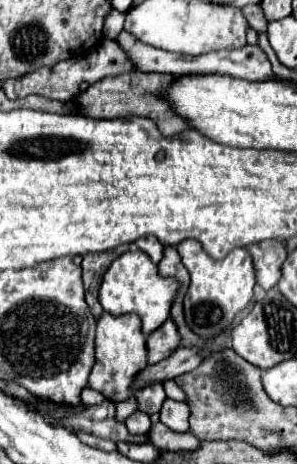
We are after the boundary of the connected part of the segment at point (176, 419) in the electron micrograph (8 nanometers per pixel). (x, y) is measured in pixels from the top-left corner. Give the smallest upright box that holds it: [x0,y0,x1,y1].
[159,400,187,432]

